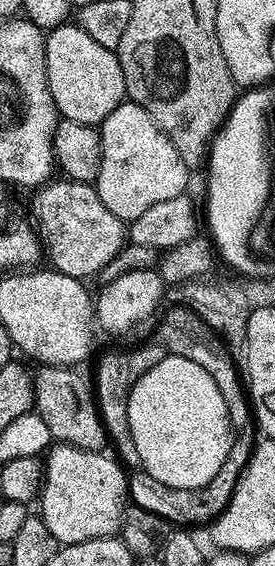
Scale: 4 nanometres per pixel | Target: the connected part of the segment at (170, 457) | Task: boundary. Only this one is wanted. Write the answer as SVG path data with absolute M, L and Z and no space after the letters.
M170 353L135 381L127 401L127 421L127 436L133 442L133 451L141 462L138 463L140 470L175 490L195 490L207 485L222 468L235 438L227 413L227 401L223 401L223 393L219 393L215 377L211 377L211 373L194 361Z

